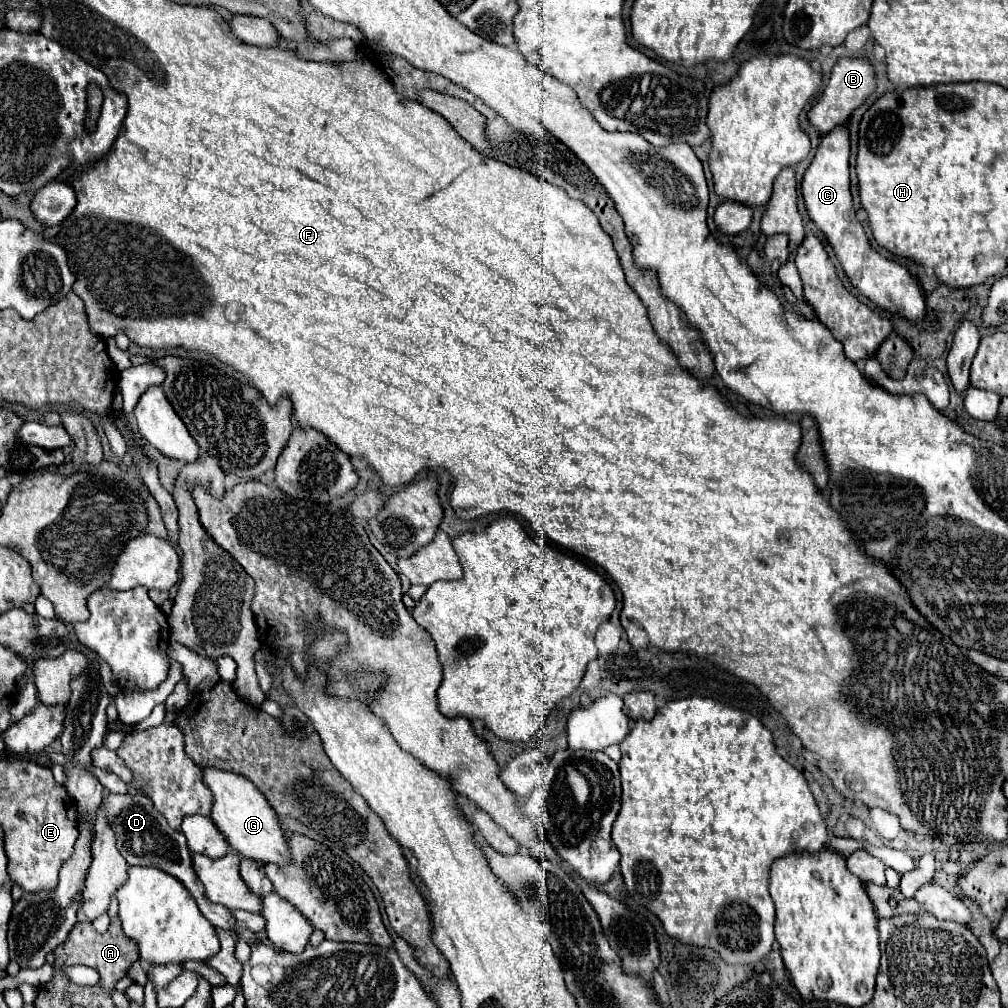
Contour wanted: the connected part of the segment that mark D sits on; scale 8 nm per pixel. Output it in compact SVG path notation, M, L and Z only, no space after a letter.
M110 793L104 797L104 809L112 823L112 829L116 831L118 851L128 861L128 865L152 865L152 867L158 867L158 869L174 875L188 887L192 897L198 901L202 915L214 927L218 927L218 929L234 927L234 917L232 917L230 909L222 907L220 903L210 903L210 899L206 899L206 893L202 891L202 883L198 883L198 875L194 875L194 869L192 869L192 859L190 859L192 853L186 845L186 837L182 835L182 831L176 831L168 825L166 817L154 809L152 801L146 795Z

